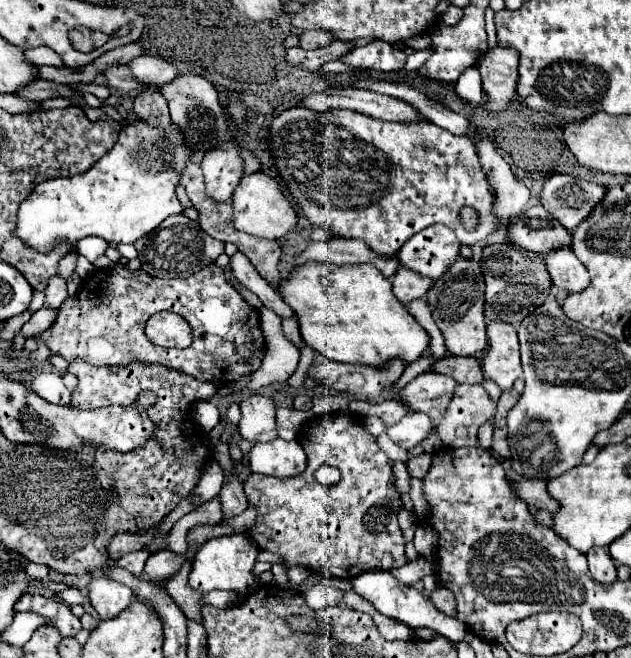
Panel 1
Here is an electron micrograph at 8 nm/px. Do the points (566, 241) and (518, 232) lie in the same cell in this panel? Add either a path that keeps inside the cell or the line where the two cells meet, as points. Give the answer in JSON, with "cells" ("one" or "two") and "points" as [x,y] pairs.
{"cells":"one","points":[[531,240]]}

